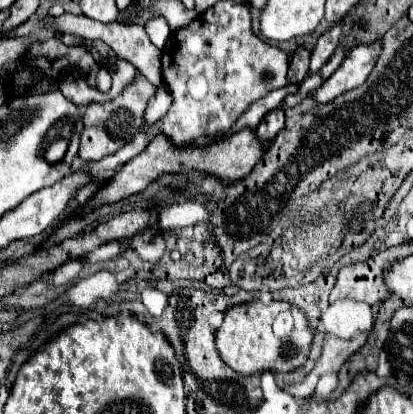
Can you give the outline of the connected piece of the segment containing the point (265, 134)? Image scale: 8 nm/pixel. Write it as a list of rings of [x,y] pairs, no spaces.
[[[282,107],[264,115],[260,125],[256,127],[256,135],[260,141],[268,143],[268,141],[272,141],[272,137],[276,137],[276,133],[280,129],[284,129],[284,109]]]

